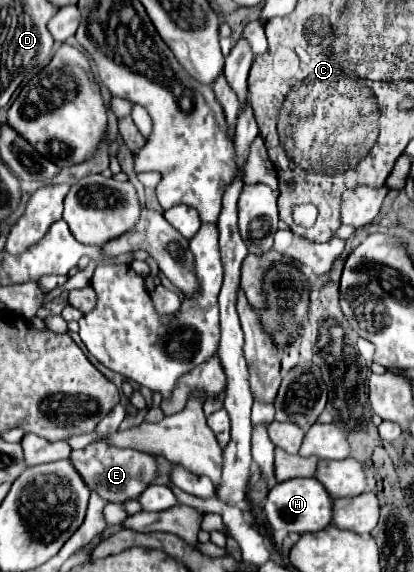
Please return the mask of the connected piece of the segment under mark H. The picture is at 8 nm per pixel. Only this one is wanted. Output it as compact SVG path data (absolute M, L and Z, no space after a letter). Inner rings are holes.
M290 479L286 483L276 483L266 497L264 515L272 531L296 531L314 533L330 525L332 521L332 499L326 489L316 479Z

